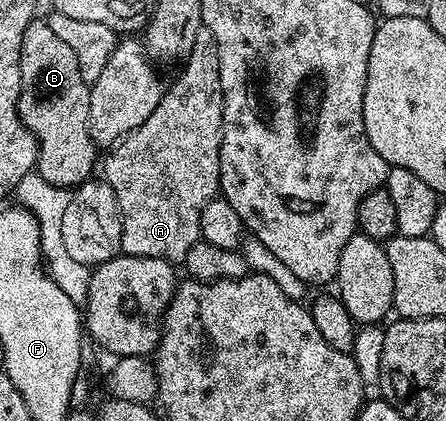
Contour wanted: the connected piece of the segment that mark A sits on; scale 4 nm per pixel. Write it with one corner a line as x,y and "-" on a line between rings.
207,29
197,31
197,39
193,43
193,51
189,51
183,69
179,73
179,78
167,89
167,94
163,98
160,96
155,101
155,110
141,127
134,129
129,136
123,138
118,145
110,150
107,157
107,173
105,179
109,187
117,195
119,204
119,214
123,230
121,231
122,252
129,256
153,256
155,259
163,259
172,263
186,262
189,255
189,247
193,247
201,240
201,213
205,210
205,205
217,197
219,193
219,164
221,163
221,135
223,134
223,92
221,91
221,75
219,74
219,45
213,39
213,35

